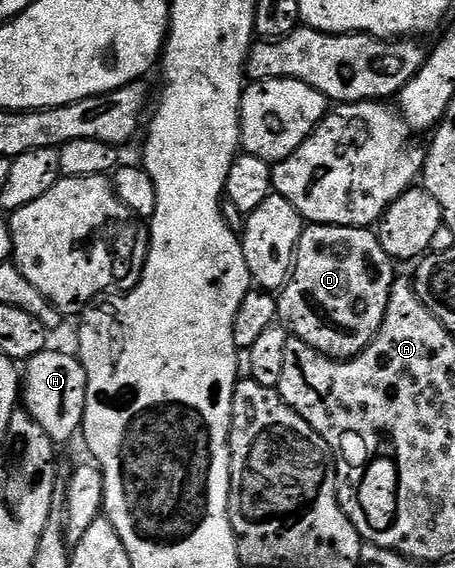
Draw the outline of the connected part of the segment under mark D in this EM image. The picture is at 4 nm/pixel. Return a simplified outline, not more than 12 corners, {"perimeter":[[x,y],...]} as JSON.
{"perimeter":[[304,226],[279,319],[330,359],[375,339],[396,264],[365,227]]}

